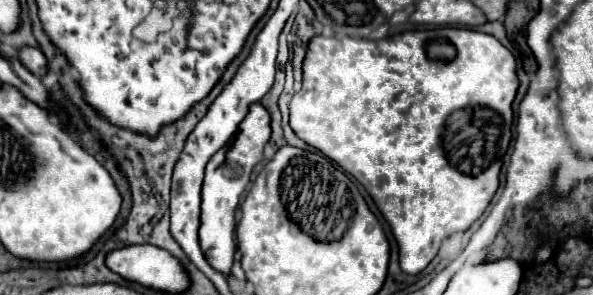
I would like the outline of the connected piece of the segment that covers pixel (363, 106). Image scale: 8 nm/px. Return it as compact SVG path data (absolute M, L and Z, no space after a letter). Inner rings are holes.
M432 28L432 32L426 32L426 30L418 30L418 32L404 32L404 34L398 34L398 36L388 36L388 38L382 38L382 40L354 40L354 38L326 38L326 36L314 36L310 40L310 46L308 46L308 52L306 52L306 58L304 58L304 82L302 82L302 90L292 98L290 102L290 126L292 130L296 132L298 138L302 138L306 144L314 146L316 150L320 150L326 158L338 162L348 174L354 174L354 178L366 188L366 192L372 196L372 200L376 202L376 206L380 208L380 212L384 214L384 218L388 220L392 232L394 232L394 238L400 246L400 268L406 272L406 274L418 274L422 272L430 262L432 258L438 254L438 248L442 244L444 238L456 234L456 232L464 232L468 230L480 216L482 212L486 210L486 206L492 202L496 190L498 190L498 184L500 184L500 168L502 168L502 160L504 160L504 154L510 146L510 140L512 140L512 124L514 124L514 112L512 112L512 102L516 98L516 92L518 92L518 86L520 86L520 80L518 80L518 74L516 74L516 60L514 56L490 34L484 34L484 32L476 32L476 30L468 30L468 28Z

